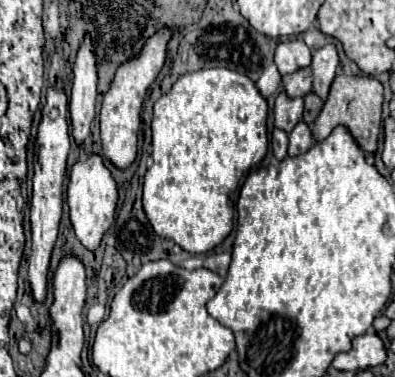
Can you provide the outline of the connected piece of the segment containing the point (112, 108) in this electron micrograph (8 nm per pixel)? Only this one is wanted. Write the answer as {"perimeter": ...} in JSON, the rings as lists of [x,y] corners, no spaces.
{"perimeter":[[[167,25],[167,29],[159,29],[155,37],[149,37],[139,51],[139,57],[133,57],[127,61],[127,65],[119,65],[115,71],[115,77],[109,85],[109,91],[103,97],[101,105],[101,141],[103,141],[103,155],[115,163],[117,167],[129,167],[137,157],[137,135],[141,127],[141,107],[143,99],[147,95],[149,85],[159,75],[165,59],[167,59],[167,43],[173,37],[173,27]]]}

